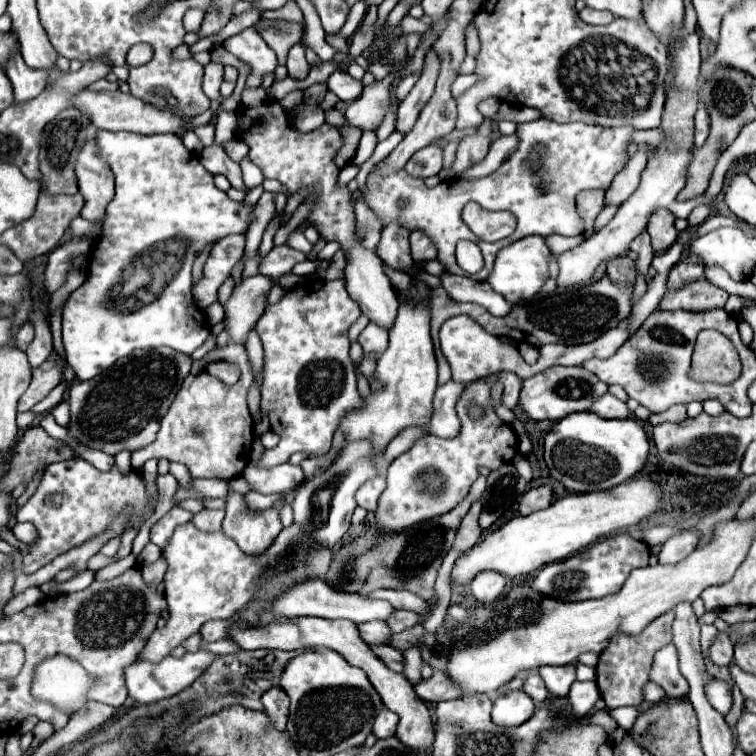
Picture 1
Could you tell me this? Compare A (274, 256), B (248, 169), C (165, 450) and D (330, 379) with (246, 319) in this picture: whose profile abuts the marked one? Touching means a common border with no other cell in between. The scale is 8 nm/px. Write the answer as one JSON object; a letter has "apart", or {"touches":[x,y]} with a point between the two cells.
{"A":{"touches":[266,276]},"B":"apart","C":{"touches":[236,344]},"D":{"touches":[261,316]}}

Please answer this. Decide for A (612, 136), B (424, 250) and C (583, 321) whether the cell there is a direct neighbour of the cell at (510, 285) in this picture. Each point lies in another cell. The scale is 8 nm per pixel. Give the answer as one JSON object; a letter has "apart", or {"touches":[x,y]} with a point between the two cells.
{"A":{"touches":[508,245]},"B":"apart","C":{"touches":[527,300]}}

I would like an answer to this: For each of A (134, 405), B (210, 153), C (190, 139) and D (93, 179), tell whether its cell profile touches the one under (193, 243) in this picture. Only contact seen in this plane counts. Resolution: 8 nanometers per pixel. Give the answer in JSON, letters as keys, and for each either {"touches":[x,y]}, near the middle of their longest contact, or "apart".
{"A":{"touches":[132,353]},"B":{"touches":[203,166]},"C":{"touches":[187,147]},"D":{"touches":[111,171]}}

